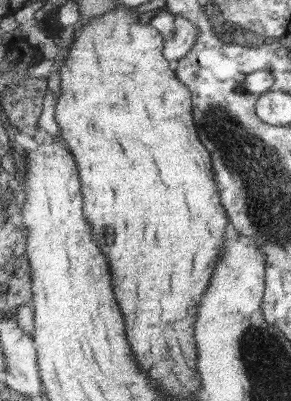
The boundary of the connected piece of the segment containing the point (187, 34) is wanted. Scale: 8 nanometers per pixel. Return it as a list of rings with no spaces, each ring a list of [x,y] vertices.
[[[182,16],[174,17],[174,28],[176,31],[165,39],[162,48],[165,60],[169,62],[183,58],[191,50],[198,33],[197,26]]]

